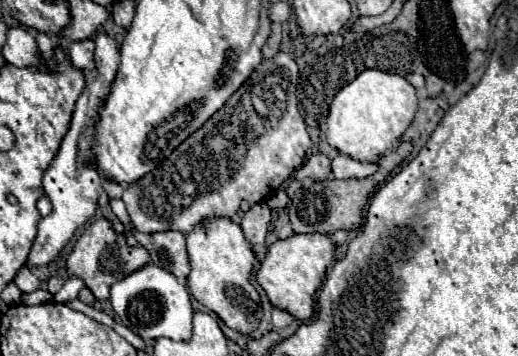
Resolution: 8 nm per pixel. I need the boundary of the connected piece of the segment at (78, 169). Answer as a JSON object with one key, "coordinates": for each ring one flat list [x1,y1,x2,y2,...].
{"coordinates":[[106,31,96,33,94,41,96,41,96,53,94,53,96,65,92,71,86,73,86,87,76,103,70,129,64,135,62,145,52,165,44,173,44,181,42,181,44,193,52,201,54,209,48,217,40,221,36,243,32,245,32,251,28,255,28,263,26,263,28,267,40,267,40,265,50,263,62,251,62,247,68,243,74,231,82,227,94,215,98,207,98,197,102,193,102,175,96,175,96,171,92,171,90,167,84,167,84,161,92,159,92,143,94,143,92,123,96,117,96,107,100,107,100,103,104,103,104,95,108,95,108,87,112,85,112,79,120,65,120,53,118,53,116,41]]}

